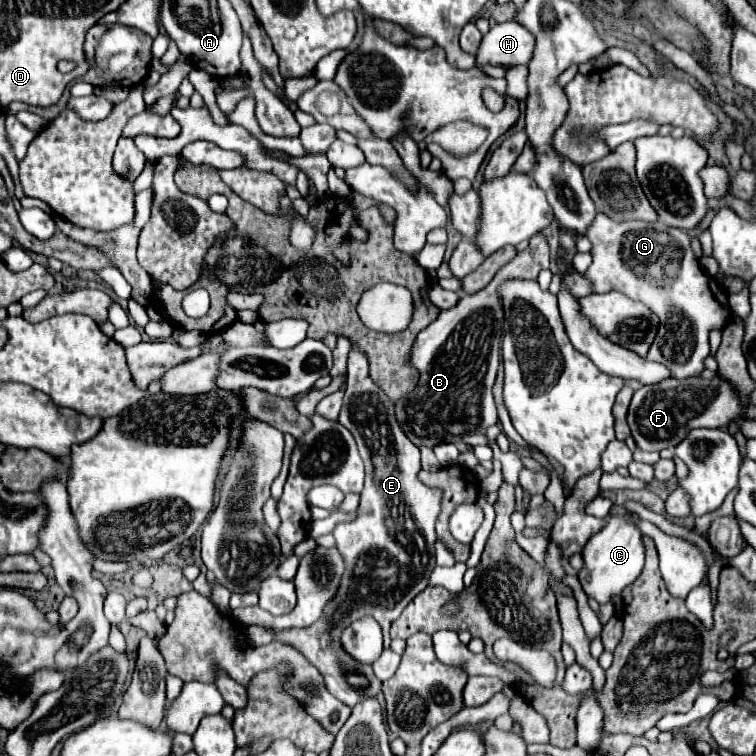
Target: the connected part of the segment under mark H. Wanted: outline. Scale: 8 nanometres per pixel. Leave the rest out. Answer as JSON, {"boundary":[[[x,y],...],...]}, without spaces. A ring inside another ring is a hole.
{"boundary":[[[509,20],[509,22],[493,26],[483,36],[481,50],[477,52],[477,62],[479,64],[491,64],[491,66],[505,66],[505,68],[509,68],[509,66],[529,64],[531,58],[533,58],[533,52],[535,52],[535,36],[525,26],[521,26],[519,22]]]}

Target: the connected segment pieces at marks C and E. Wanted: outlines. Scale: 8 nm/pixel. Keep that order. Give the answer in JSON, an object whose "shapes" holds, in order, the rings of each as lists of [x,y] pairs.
{"shapes":[[[[611,516],[607,518],[607,524],[593,538],[589,538],[583,550],[583,560],[585,566],[579,572],[581,586],[587,592],[587,596],[595,598],[599,604],[605,604],[615,594],[621,594],[621,590],[635,582],[637,576],[641,574],[645,560],[643,532],[629,516]]],[[[357,346],[351,348],[349,360],[347,360],[347,390],[345,390],[345,400],[343,400],[343,410],[341,410],[341,424],[353,434],[359,454],[365,462],[365,488],[361,492],[361,502],[357,508],[357,518],[353,522],[337,524],[333,530],[337,548],[341,550],[341,556],[345,558],[345,574],[341,582],[341,590],[337,592],[337,598],[329,602],[325,608],[325,614],[315,622],[313,626],[305,630],[285,630],[285,632],[275,632],[279,642],[287,642],[301,650],[313,666],[319,668],[319,672],[325,678],[325,684],[329,692],[353,708],[357,702],[365,698],[373,698],[381,692],[381,680],[373,674],[371,666],[361,666],[359,662],[353,662],[343,650],[341,650],[341,630],[355,622],[357,618],[363,616],[375,616],[375,620],[385,620],[385,626],[391,626],[391,622],[403,612],[403,608],[429,586],[429,576],[433,572],[435,564],[435,518],[439,514],[439,500],[441,500],[441,490],[433,490],[425,486],[419,480],[419,450],[405,438],[399,422],[395,420],[393,414],[393,402],[387,398],[387,394],[369,378],[369,364],[367,356],[363,350]]]]}

